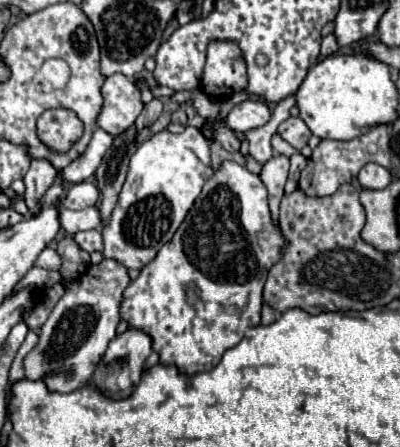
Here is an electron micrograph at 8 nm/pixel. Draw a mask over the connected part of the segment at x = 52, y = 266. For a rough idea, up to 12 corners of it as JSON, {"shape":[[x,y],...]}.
{"shape":[[46,247],[36,260],[38,267],[60,269],[60,255]]}

